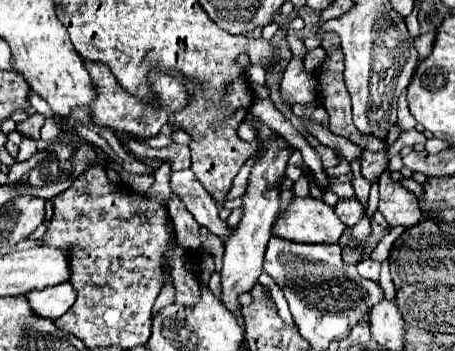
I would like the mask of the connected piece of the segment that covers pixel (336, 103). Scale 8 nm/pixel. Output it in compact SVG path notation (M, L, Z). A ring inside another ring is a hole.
M341 48L337 50L327 50L327 58L321 62L321 66L313 72L315 76L315 90L317 90L317 98L321 100L321 106L327 110L329 116L329 130L333 134L345 136L349 138L353 144L357 144L363 150L371 150L371 152L383 152L387 150L387 144L383 138L377 138L373 134L363 134L355 128L353 120L351 120L351 102L349 102L349 92L345 88L345 76L343 76L343 60L341 60Z

